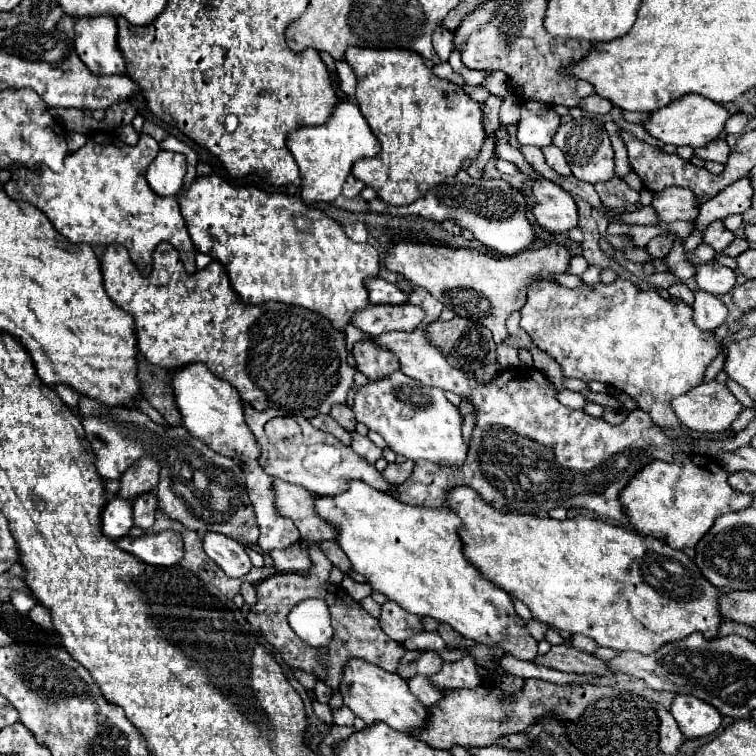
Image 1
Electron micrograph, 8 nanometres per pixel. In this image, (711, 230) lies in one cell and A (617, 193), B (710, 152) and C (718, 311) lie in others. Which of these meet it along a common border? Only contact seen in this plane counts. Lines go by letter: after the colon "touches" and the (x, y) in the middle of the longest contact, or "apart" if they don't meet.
A: apart
B: apart
C: apart

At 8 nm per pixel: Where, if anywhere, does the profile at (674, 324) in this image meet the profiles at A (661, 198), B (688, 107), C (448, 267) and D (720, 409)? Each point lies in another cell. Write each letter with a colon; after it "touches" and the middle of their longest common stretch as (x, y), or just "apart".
A: apart
B: apart
C: touches (531, 284)
D: touches (680, 395)

